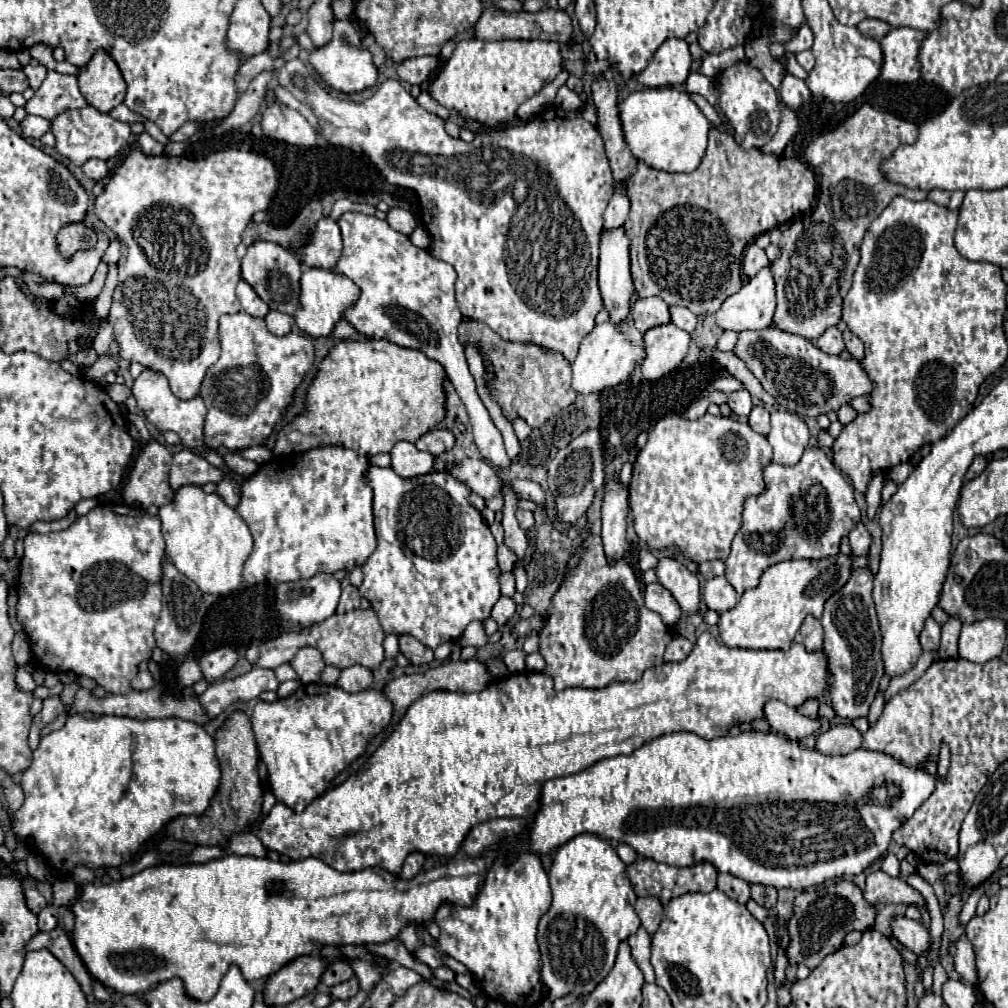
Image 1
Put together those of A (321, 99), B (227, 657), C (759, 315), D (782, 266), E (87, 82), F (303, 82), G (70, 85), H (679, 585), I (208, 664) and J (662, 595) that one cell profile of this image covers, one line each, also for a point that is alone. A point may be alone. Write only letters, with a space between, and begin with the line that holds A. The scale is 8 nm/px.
A F
B I
C
D
E
G
H
J

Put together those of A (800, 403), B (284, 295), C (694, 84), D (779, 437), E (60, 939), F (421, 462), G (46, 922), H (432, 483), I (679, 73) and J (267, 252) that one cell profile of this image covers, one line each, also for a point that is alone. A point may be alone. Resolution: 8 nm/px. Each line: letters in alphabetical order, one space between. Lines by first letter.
A
B J
C
D
E
F
G
H
I

